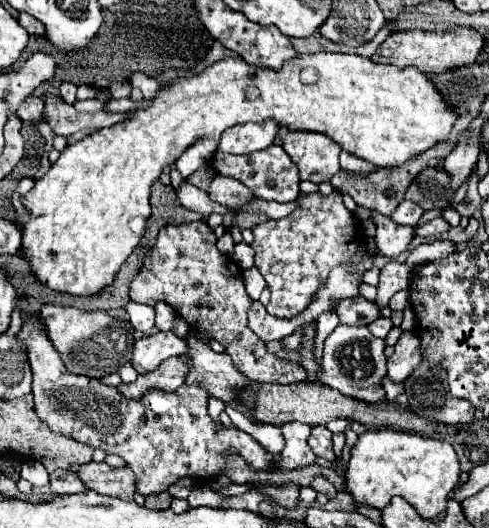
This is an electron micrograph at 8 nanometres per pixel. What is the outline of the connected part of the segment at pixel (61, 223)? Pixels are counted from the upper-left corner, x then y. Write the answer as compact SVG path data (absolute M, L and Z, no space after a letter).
M324 52L322 54L302 54L302 56L298 56L298 60L290 60L290 64L286 64L286 68L282 68L280 72L270 72L270 70L254 68L254 66L246 64L242 58L226 58L226 60L220 60L218 64L212 64L210 68L206 68L206 72L202 72L200 76L194 76L194 78L188 78L188 80L180 80L180 82L174 82L170 86L162 86L160 92L158 92L158 96L152 100L152 106L148 110L136 110L134 112L134 118L130 118L130 120L126 120L122 124L104 128L104 130L100 130L100 132L96 132L96 134L92 134L92 136L76 142L76 144L70 144L60 154L60 158L52 164L52 168L40 180L36 180L36 186L26 196L22 196L22 204L24 204L26 212L28 212L28 220L24 224L20 224L20 230L22 230L22 246L20 246L20 250L22 250L24 260L28 260L32 274L38 278L40 284L48 286L50 290L54 290L54 292L66 292L66 294L72 294L72 296L92 296L92 294L98 294L102 288L110 286L112 280L114 280L114 276L116 276L116 272L126 262L126 258L132 254L132 250L138 246L138 242L140 242L140 238L144 234L146 220L150 216L150 202L148 202L150 188L152 188L152 182L158 180L158 176L164 170L164 166L174 164L176 158L190 144L194 144L198 138L220 138L220 134L226 128L230 128L230 126L246 124L246 122L262 122L266 118L278 120L282 126L286 126L290 130L308 130L308 132L326 134L336 144L340 144L342 150L346 150L352 156L358 156L358 158L374 164L376 168L388 168L388 166L390 168L396 168L396 166L402 166L406 160L410 160L410 158L426 152L434 144L446 142L452 126L456 124L458 114L450 108L450 104L438 92L438 88L434 86L430 74L420 72L418 68L398 70L394 66L382 66L382 64L372 62L370 58L362 58L362 56L356 56L356 54L324 54Z

